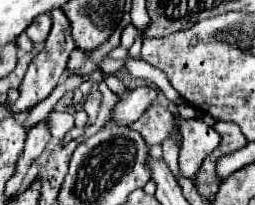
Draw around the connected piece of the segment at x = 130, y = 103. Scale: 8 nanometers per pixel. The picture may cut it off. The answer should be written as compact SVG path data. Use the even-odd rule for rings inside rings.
M137 88L133 92L127 92L113 106L111 122L121 126L131 126L135 120L141 118L141 114L151 106L155 98L157 98L157 90L153 88Z

